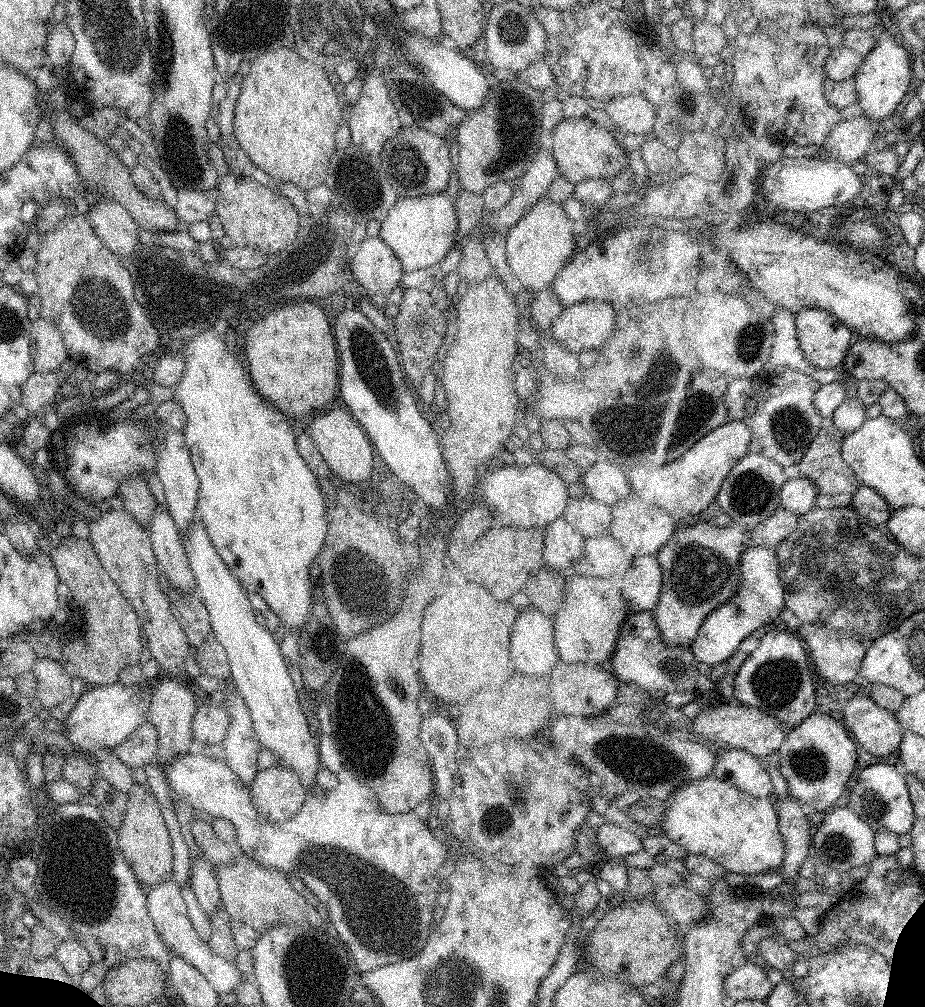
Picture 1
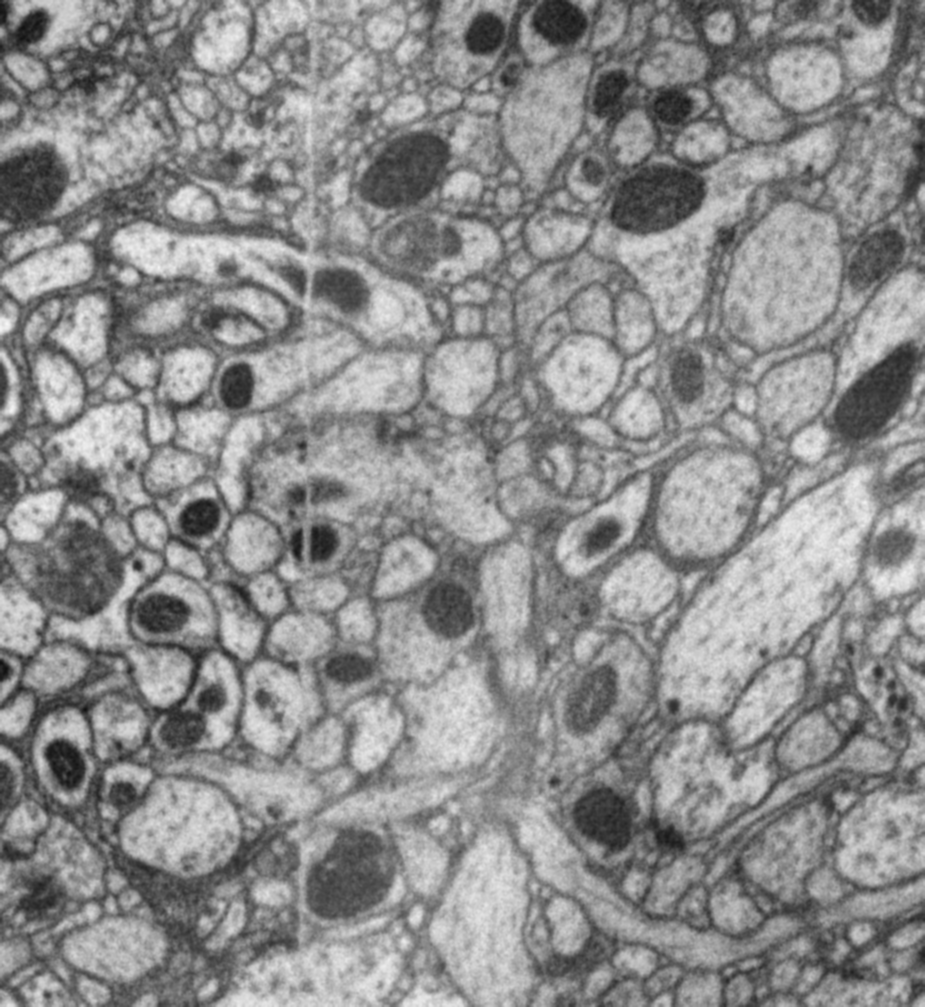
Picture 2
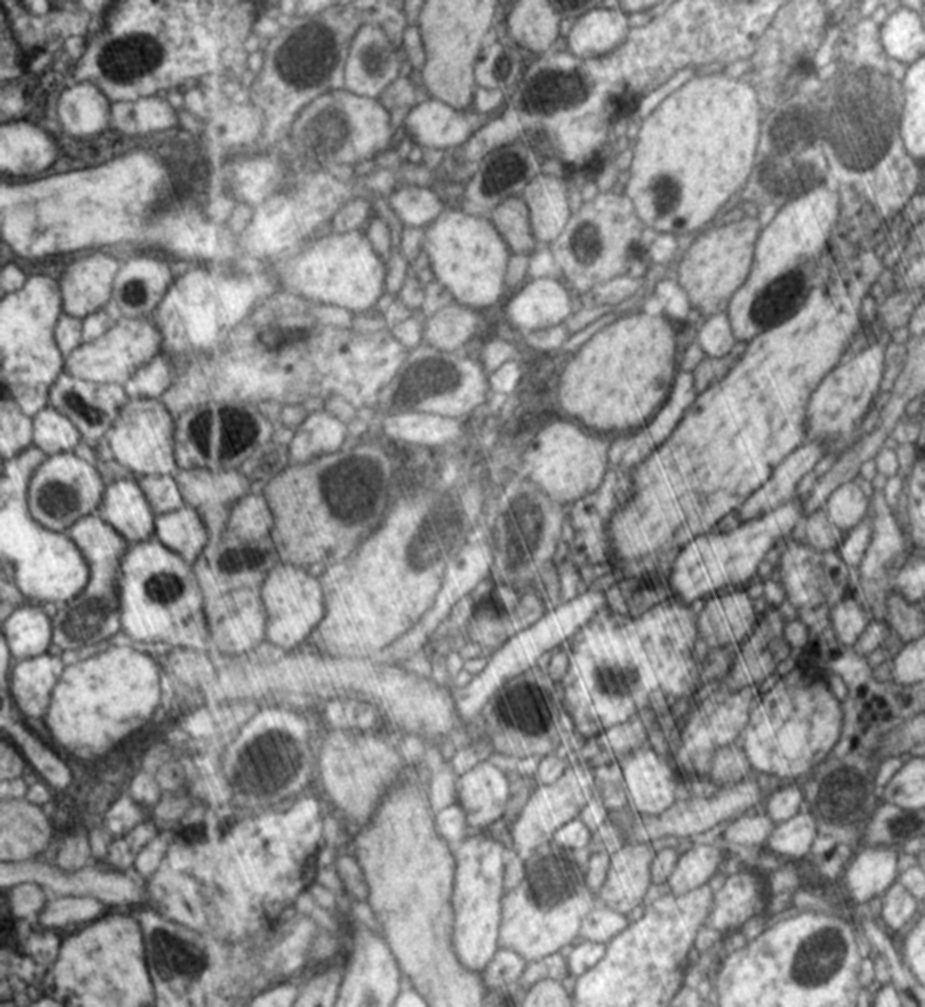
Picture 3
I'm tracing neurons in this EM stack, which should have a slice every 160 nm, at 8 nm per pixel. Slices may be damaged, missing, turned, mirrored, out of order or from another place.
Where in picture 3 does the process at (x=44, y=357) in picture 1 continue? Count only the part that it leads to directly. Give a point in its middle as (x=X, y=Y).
(x=847, y=506)

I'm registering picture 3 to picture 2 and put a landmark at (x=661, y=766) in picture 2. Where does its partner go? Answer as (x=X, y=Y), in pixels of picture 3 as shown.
(x=571, y=651)

